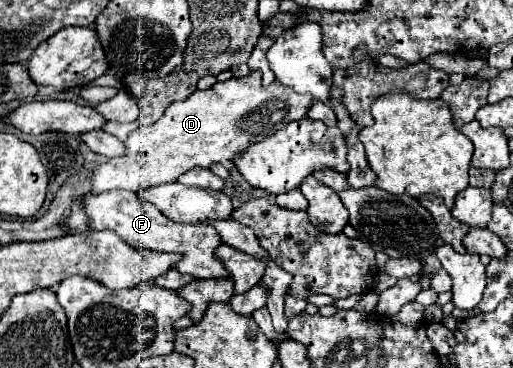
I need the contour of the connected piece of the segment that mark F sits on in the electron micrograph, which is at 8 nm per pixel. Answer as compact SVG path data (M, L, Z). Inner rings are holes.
M109 190L105 194L87 196L85 210L91 218L91 230L113 230L125 242L143 250L159 250L159 252L179 252L183 258L175 264L181 274L191 274L195 278L217 278L227 276L221 266L221 258L215 256L217 246L221 246L221 236L213 230L211 224L177 224L165 218L153 204L137 198L135 192L125 190Z

